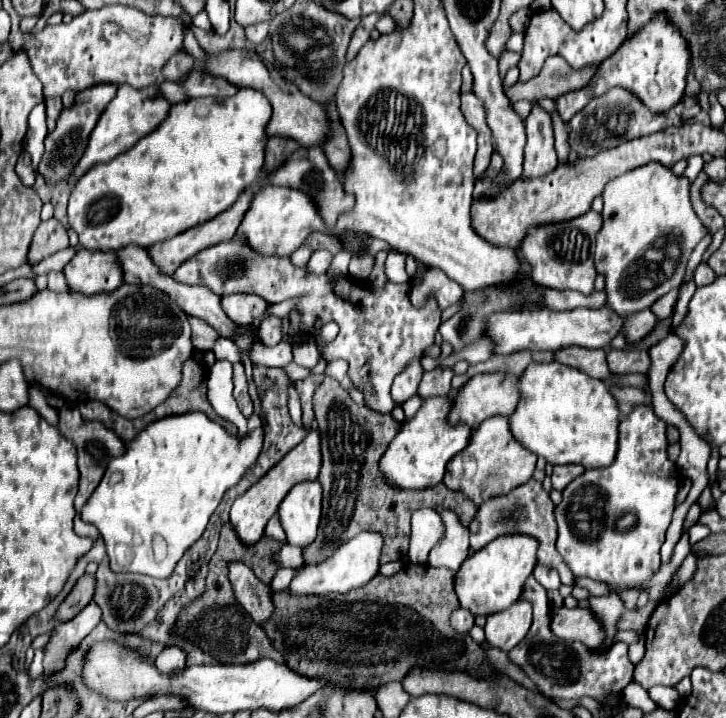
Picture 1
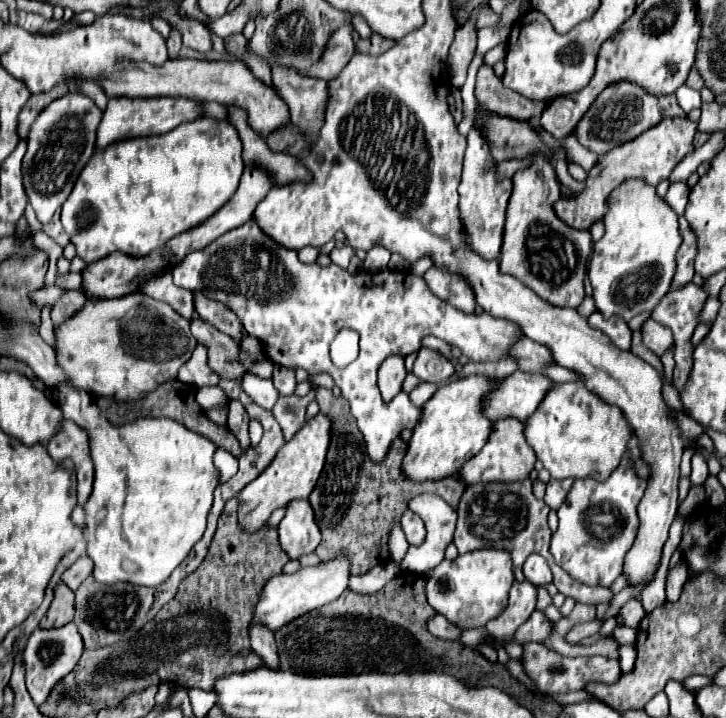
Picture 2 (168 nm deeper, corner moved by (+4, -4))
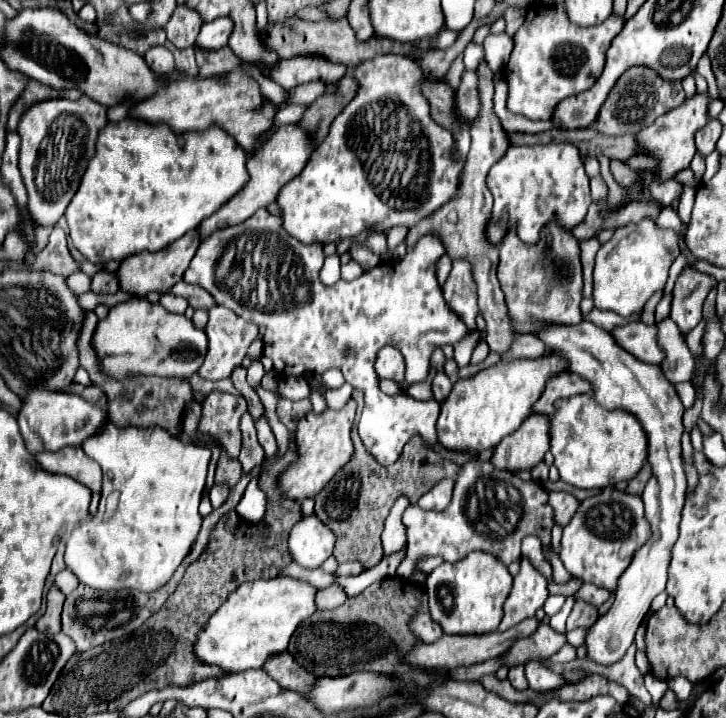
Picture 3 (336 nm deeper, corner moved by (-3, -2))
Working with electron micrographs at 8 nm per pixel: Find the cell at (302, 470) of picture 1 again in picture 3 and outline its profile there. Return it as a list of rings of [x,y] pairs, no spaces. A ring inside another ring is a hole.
[[[349,400],[341,410],[325,410],[323,414],[309,412],[299,420],[297,432],[295,432],[295,446],[297,446],[297,458],[287,466],[287,470],[279,476],[277,488],[285,498],[303,500],[313,498],[319,494],[329,478],[345,466],[345,462],[353,454],[353,442],[351,442],[351,426],[355,418],[355,402]]]

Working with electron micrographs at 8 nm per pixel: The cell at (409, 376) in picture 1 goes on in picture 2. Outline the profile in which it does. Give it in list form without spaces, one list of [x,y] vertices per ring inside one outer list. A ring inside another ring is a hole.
[[[388,356],[382,366],[378,368],[378,388],[384,400],[394,398],[400,388],[402,382],[406,378],[406,368],[404,368],[404,358],[402,356]]]

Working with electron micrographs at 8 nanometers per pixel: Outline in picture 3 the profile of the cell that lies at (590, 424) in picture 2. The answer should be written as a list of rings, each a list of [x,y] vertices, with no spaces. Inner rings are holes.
[[[589,394],[555,402],[555,414],[549,422],[551,454],[555,456],[561,480],[577,488],[605,488],[621,480],[631,480],[647,460],[645,430],[625,410],[605,410],[591,404]]]

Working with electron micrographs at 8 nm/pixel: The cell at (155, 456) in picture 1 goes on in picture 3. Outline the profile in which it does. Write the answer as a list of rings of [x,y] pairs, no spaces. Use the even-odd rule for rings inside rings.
[[[107,420],[97,434],[85,438],[83,450],[101,466],[103,490],[101,490],[99,512],[91,524],[93,530],[71,534],[67,540],[67,552],[65,552],[67,568],[73,570],[73,574],[79,578],[81,584],[95,586],[99,590],[131,588],[131,590],[141,590],[141,592],[153,592],[165,586],[165,582],[169,582],[177,566],[183,562],[185,554],[189,554],[201,530],[203,518],[199,514],[199,498],[205,488],[207,470],[211,462],[211,450],[205,446],[183,442],[171,436],[161,426],[119,428],[111,420]],[[113,490],[121,492],[119,506],[117,506],[117,512],[109,520],[103,520],[105,500]]]

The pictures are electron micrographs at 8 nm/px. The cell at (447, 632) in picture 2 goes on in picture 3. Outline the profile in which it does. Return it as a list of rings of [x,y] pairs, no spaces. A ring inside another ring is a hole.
[[[417,614],[411,622],[411,630],[423,640],[423,642],[435,642],[443,636],[443,628],[439,622],[435,622],[429,614]]]

